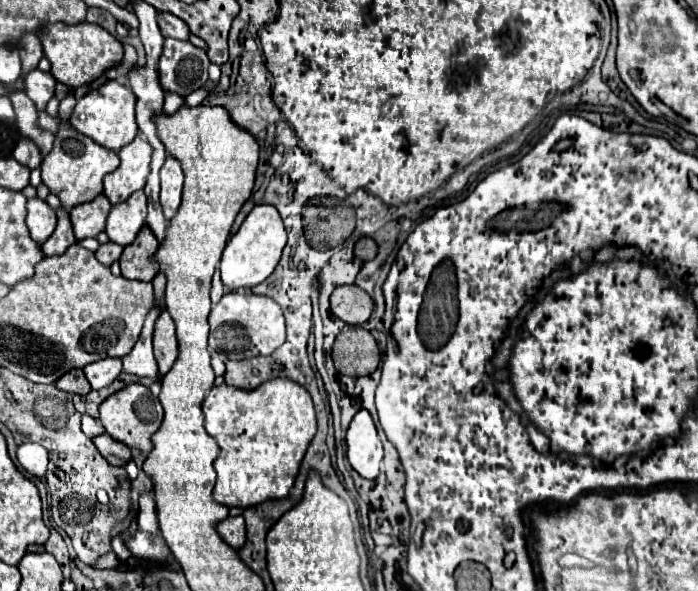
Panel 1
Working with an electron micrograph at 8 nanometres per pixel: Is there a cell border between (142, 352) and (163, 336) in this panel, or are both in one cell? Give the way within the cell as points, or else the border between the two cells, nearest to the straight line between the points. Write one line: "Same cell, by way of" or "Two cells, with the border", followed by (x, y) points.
Two cells, with the border (160, 380), (158, 374), (158, 363), (156, 362), (155, 354), (153, 351), (153, 333), (156, 320), (160, 317), (160, 314), (163, 311)

